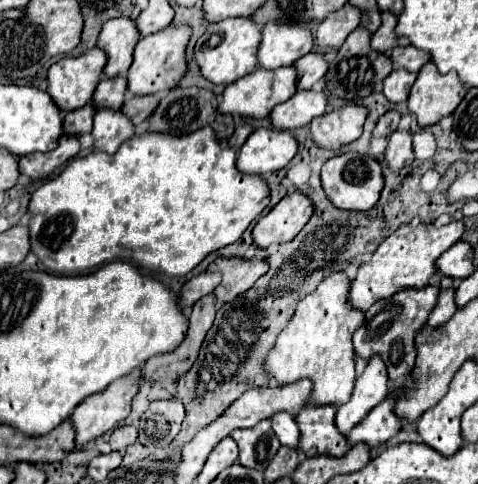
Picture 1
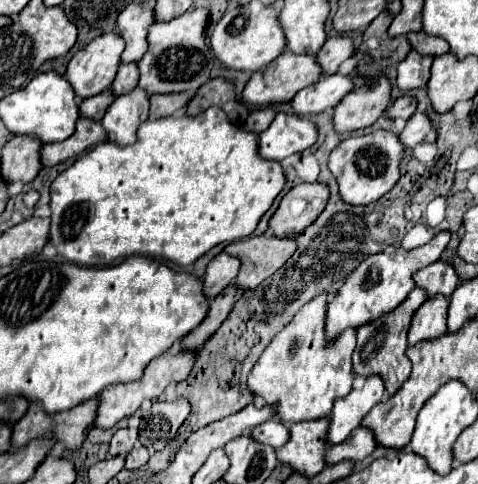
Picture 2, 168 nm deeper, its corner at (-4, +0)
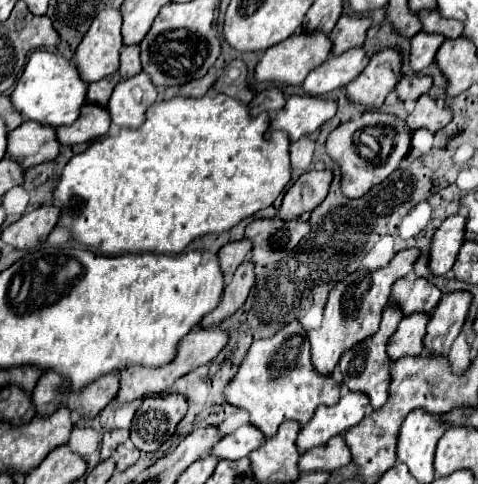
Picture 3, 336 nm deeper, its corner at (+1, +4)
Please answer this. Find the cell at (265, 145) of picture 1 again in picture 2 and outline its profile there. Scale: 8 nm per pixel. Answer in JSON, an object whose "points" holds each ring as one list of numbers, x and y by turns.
{"points":[[278,113,270,127,260,133,258,153,262,159,282,161,312,147,316,143,316,137,318,129,312,121,292,113]]}

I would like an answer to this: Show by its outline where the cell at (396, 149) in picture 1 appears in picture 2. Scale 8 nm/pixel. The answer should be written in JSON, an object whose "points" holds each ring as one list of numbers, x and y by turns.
{"points":[[414,113,398,135,398,139,406,149,414,149,422,141,434,141,436,133,432,131,432,123,424,113]]}

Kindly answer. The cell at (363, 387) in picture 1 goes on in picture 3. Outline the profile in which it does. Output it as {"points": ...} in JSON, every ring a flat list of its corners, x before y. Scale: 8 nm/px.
{"points":[[347,393,333,407,317,407,311,423,307,423,297,435,297,449,301,453,327,443,331,437,357,425,369,407,369,399,363,393]]}

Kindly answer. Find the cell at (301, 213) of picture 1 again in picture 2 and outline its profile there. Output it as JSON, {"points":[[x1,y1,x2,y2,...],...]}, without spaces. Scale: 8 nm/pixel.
{"points":[[300,183,292,187,270,217,268,233,280,239,296,239,326,207,328,187,322,183]]}

